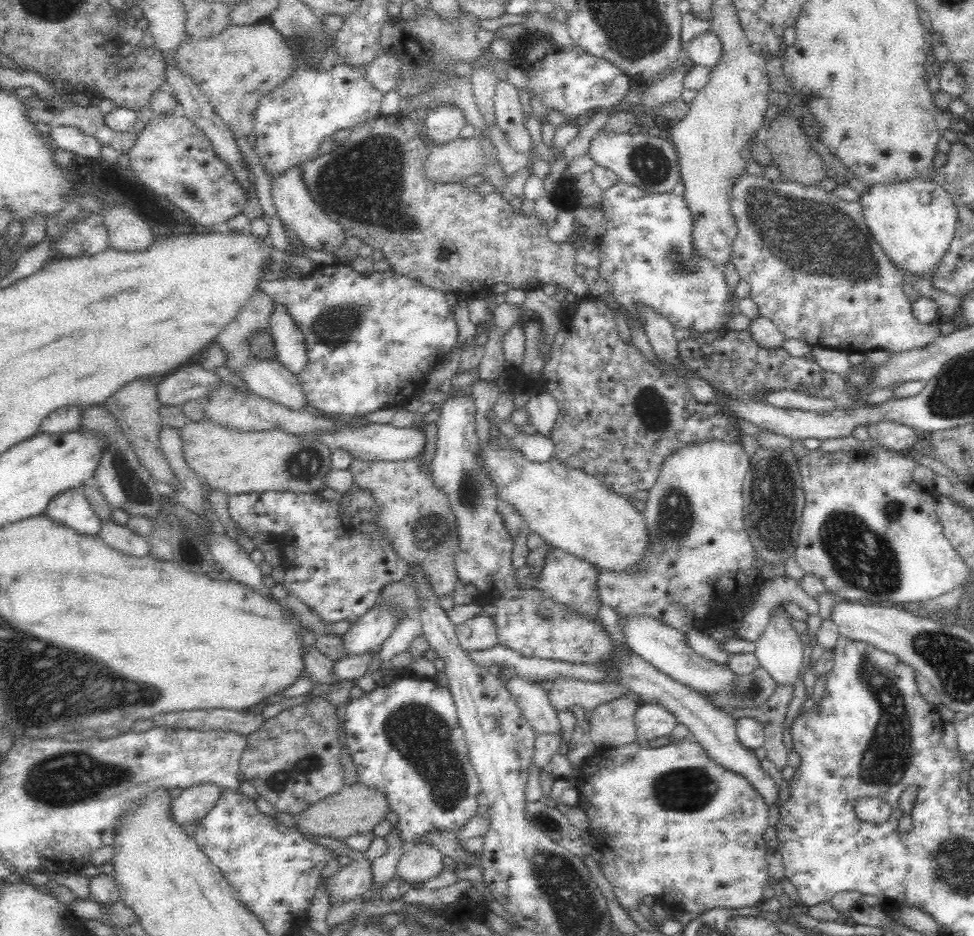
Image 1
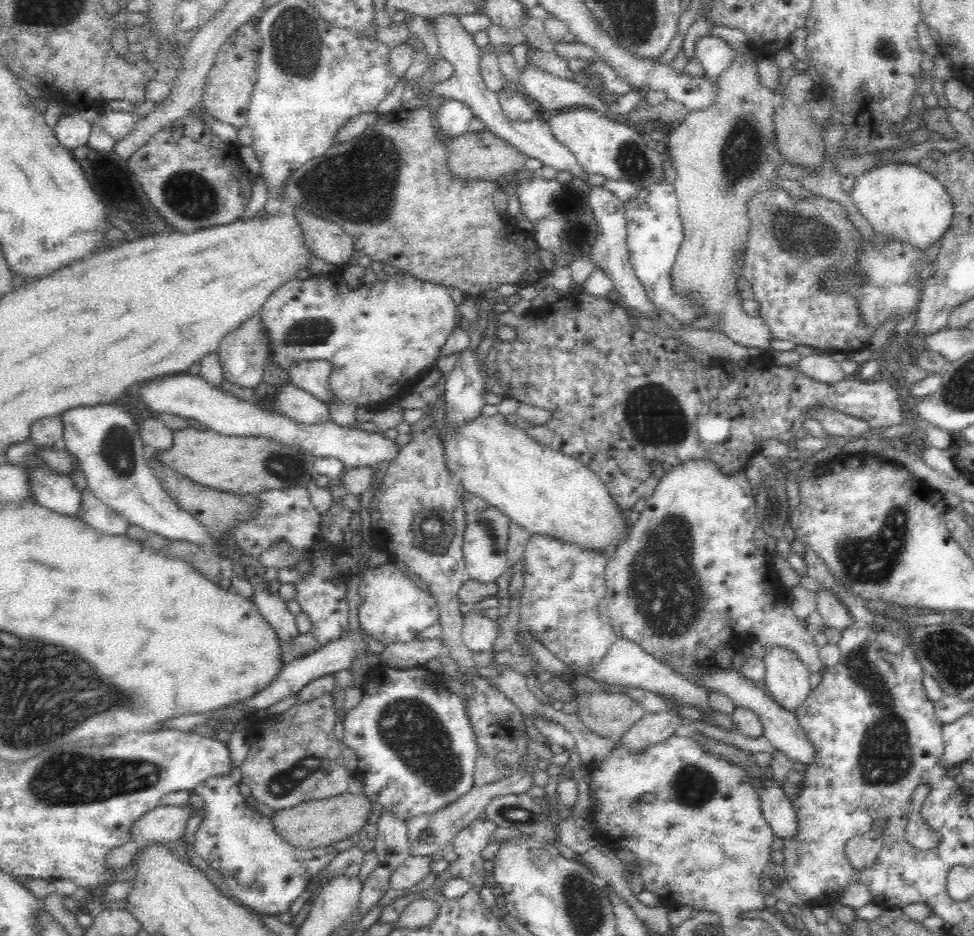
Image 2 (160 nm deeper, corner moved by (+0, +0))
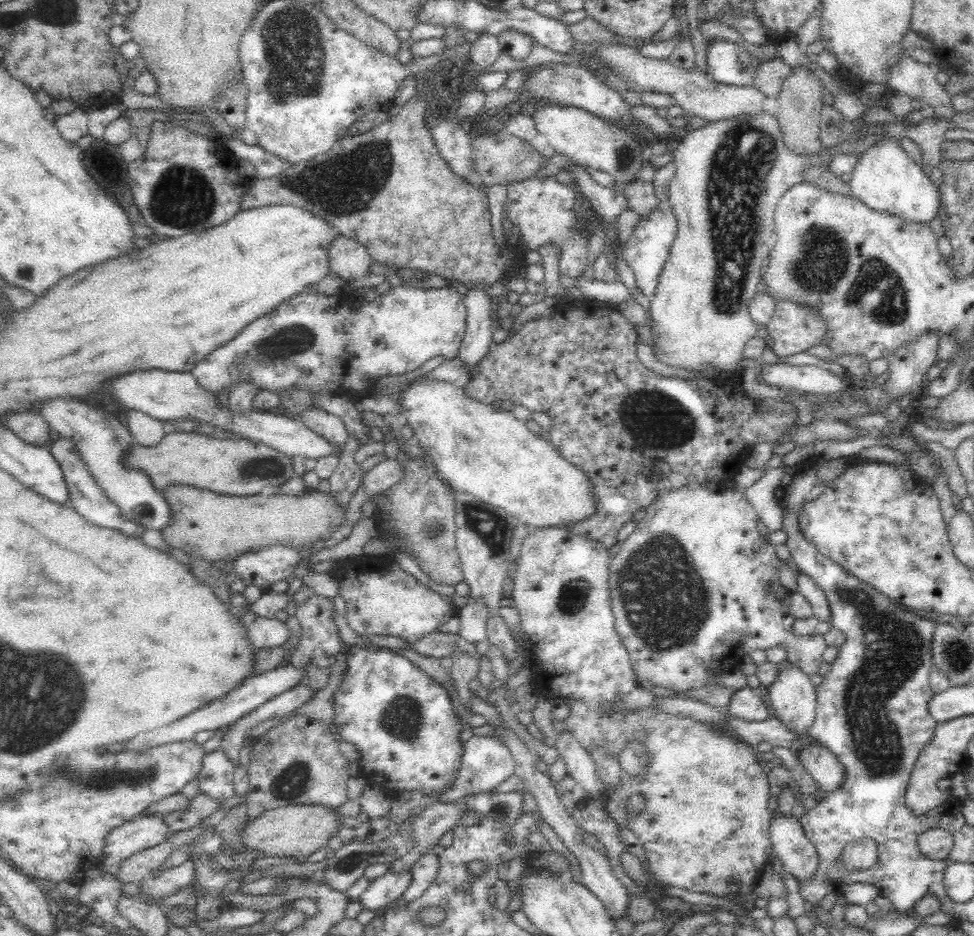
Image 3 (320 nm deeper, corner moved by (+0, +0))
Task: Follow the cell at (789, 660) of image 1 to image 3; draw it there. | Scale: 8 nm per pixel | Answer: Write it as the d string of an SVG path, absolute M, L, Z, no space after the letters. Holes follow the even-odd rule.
M784 661L776 680L764 691L773 716L797 735L809 734L817 705L817 692L809 675Z

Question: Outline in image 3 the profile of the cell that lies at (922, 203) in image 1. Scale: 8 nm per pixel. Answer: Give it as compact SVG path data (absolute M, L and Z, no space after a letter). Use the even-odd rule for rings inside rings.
M898 139L877 140L858 156L855 165L851 180L847 182L851 188L851 196L861 200L872 210L926 225L938 214L939 190L924 174L922 166L904 151Z

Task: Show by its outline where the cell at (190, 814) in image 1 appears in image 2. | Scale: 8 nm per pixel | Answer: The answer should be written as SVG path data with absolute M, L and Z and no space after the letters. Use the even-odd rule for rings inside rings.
M158 805L150 812L142 814L130 826L128 841L148 843L174 843L184 834L190 810L182 806Z

